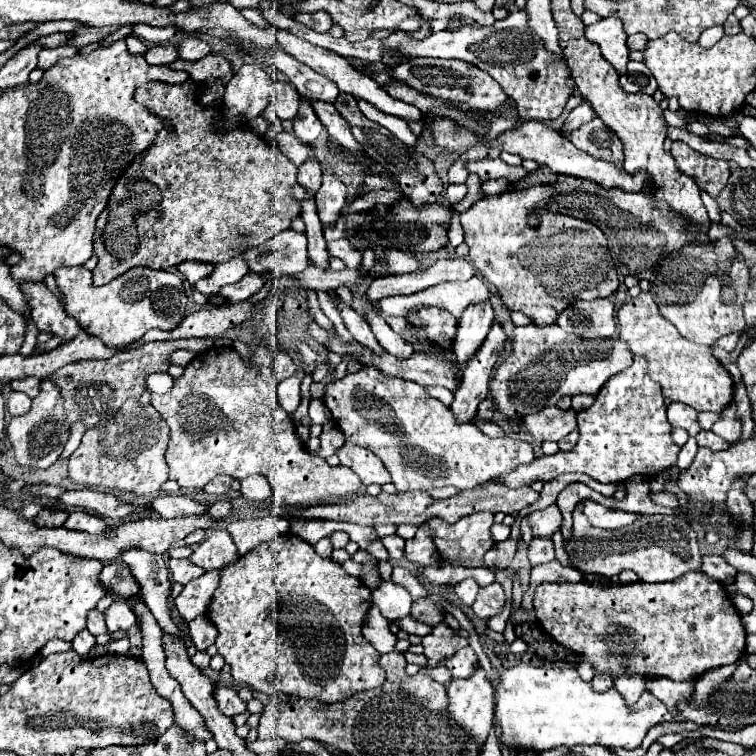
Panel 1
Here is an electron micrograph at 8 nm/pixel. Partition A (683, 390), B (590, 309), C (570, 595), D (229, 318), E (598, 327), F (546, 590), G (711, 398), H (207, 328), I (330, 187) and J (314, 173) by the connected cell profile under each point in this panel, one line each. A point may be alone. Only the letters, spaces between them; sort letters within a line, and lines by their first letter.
A G
B E
C F
D H
I
J

